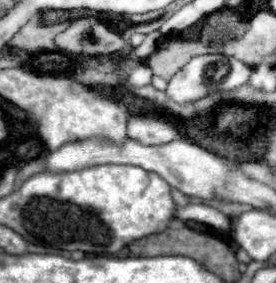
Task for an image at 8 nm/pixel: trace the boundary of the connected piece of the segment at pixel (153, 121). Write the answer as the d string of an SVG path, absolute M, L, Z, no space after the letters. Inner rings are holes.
M143 115L129 117L127 135L143 145L163 145L181 137L171 123L157 117L143 117Z

